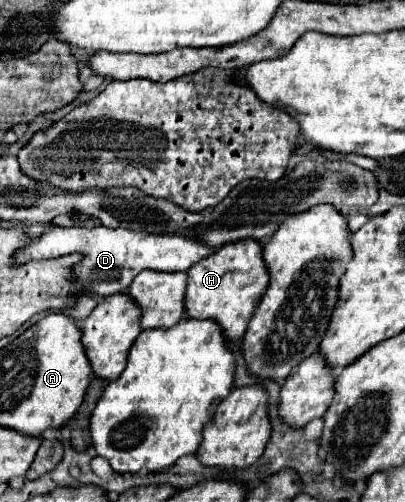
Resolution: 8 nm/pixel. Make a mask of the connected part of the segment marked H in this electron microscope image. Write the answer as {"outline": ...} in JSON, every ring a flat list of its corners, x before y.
{"outline":[[251,239,227,243,219,247,213,255,197,261,187,271,187,317,221,321,221,329,227,341,239,339,247,329,259,297,267,289,267,283,269,275,263,263,261,245]]}

